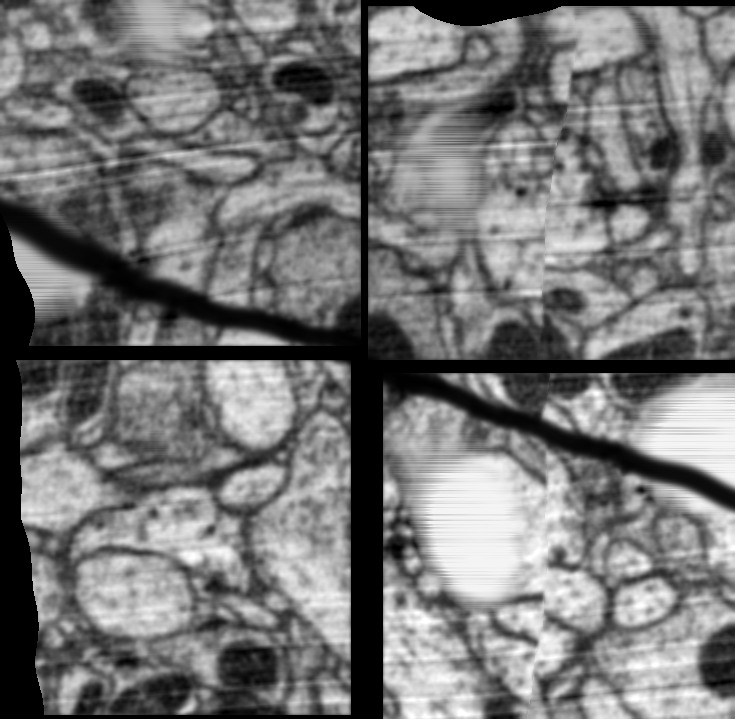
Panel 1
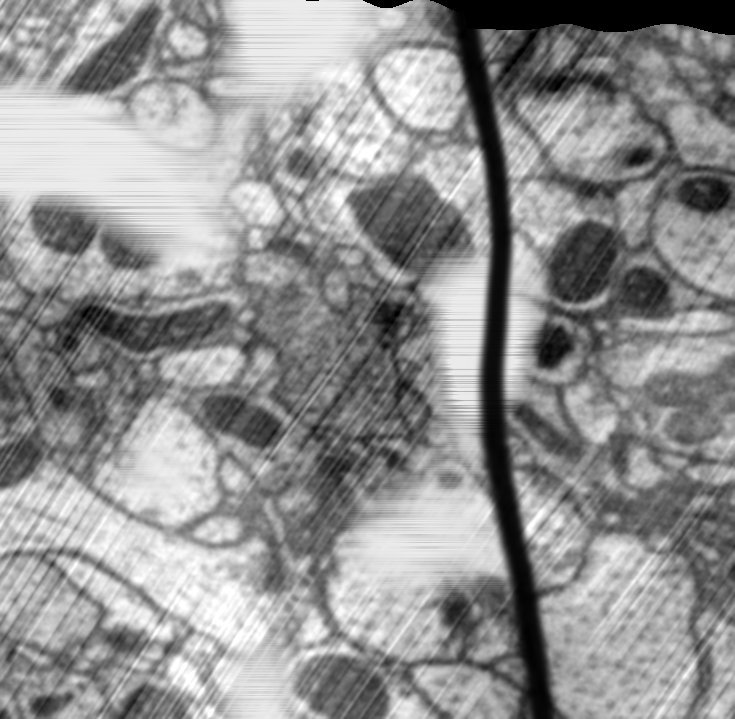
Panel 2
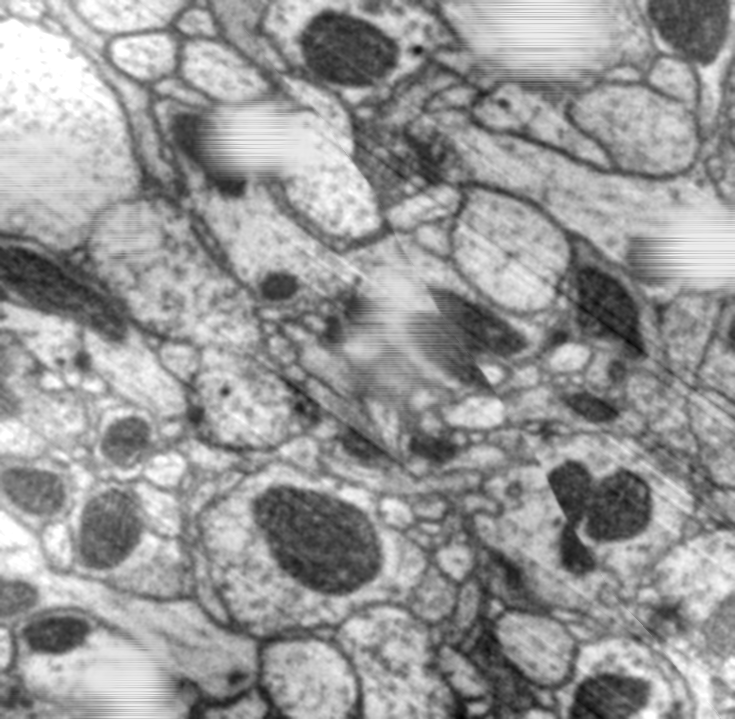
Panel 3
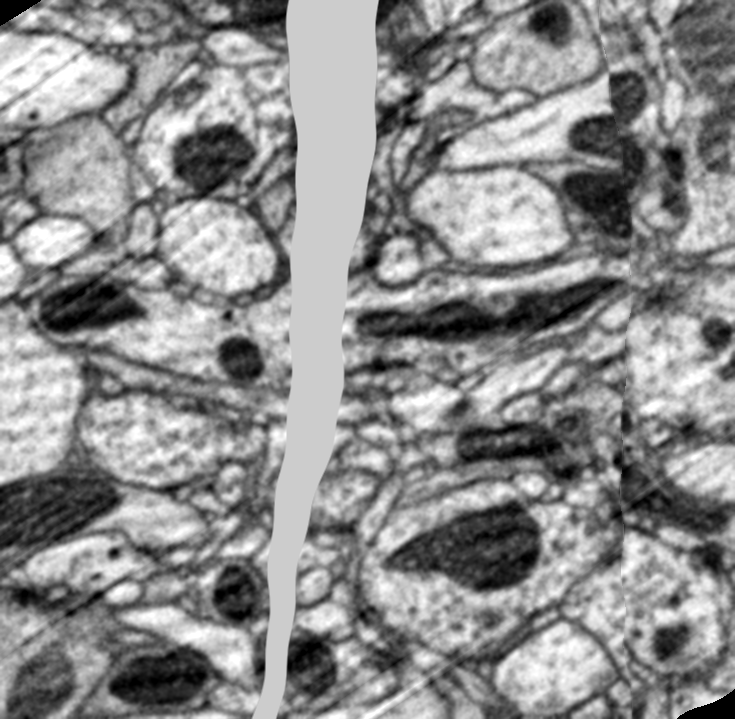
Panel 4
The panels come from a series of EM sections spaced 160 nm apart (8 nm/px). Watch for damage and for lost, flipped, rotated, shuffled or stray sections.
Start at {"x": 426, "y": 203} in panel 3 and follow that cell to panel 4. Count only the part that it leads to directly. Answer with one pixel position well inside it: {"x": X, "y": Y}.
{"x": 399, "y": 260}

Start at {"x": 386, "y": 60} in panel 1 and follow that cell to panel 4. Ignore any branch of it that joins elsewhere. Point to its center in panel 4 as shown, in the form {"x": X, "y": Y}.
{"x": 559, "y": 670}

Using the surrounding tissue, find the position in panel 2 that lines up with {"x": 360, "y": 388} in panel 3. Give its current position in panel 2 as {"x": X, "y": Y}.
{"x": 369, "y": 383}

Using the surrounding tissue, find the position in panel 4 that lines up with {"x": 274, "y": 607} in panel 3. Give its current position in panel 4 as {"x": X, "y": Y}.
{"x": 487, "y": 630}

